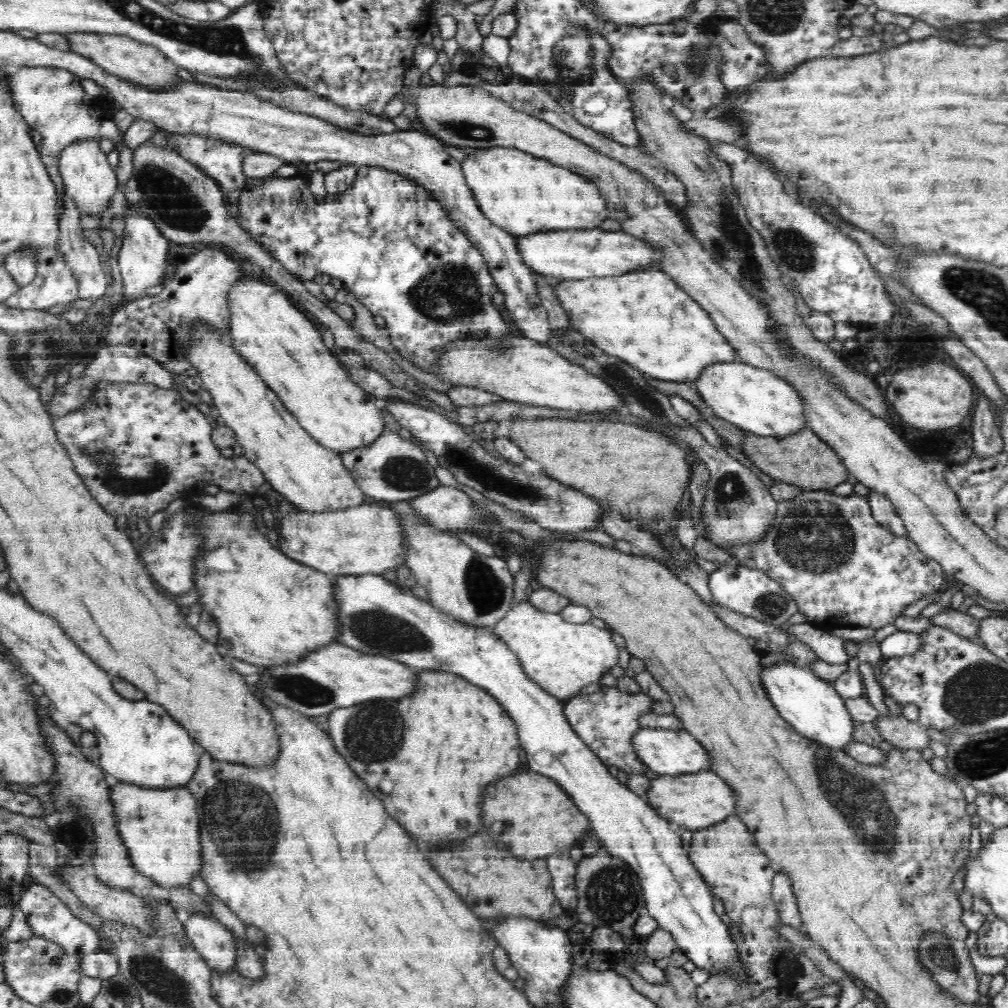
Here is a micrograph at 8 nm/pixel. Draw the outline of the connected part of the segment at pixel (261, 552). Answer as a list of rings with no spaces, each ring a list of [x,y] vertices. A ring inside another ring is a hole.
[[[238,505],[235,507],[224,509],[219,513],[212,514],[210,516],[210,520],[208,520],[208,530],[207,530],[207,538],[206,545],[203,546],[203,549],[199,550],[199,556],[195,558],[195,586],[196,592],[199,594],[198,601],[203,608],[203,612],[208,612],[215,618],[215,621],[218,622],[219,625],[219,638],[218,643],[215,645],[218,648],[218,652],[222,654],[222,656],[228,656],[226,658],[226,662],[233,658],[238,658],[238,660],[243,660],[244,662],[249,662],[250,664],[255,664],[260,667],[269,667],[276,665],[285,665],[288,663],[293,663],[298,659],[301,659],[304,655],[307,655],[309,652],[320,648],[321,646],[326,646],[326,644],[330,644],[330,642],[336,642],[336,636],[338,636],[338,621],[337,621],[337,610],[335,603],[335,598],[332,599],[333,592],[333,584],[334,576],[330,576],[328,574],[324,574],[324,572],[320,572],[315,568],[312,568],[310,565],[306,566],[298,562],[296,559],[290,558],[288,555],[280,552],[279,549],[276,549],[272,544],[268,541],[267,536],[262,534],[260,530],[256,527],[256,522],[254,521],[254,513],[240,513],[238,511]],[[220,548],[228,548],[228,552],[230,552],[233,557],[236,566],[238,566],[237,572],[216,572],[216,570],[207,570],[203,567],[203,559],[210,553],[216,552],[216,550],[220,550]]]

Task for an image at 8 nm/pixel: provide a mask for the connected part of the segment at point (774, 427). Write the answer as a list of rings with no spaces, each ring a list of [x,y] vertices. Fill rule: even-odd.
[[[740,361],[719,362],[708,366],[700,378],[694,380],[694,384],[717,417],[739,426],[745,432],[758,437],[790,437],[808,428],[804,395],[787,379],[763,367]]]

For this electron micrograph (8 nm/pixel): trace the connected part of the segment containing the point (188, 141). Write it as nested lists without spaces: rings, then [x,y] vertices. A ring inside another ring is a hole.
[[[179,134],[176,139],[179,155],[217,181],[225,194],[240,191],[246,185],[242,164],[244,156],[254,150],[194,134]]]

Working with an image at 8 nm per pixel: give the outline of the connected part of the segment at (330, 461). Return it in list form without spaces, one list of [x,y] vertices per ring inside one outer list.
[[[194,328],[192,338],[188,340],[186,358],[194,364],[202,379],[202,387],[210,392],[213,399],[215,414],[223,424],[234,432],[236,442],[244,450],[243,456],[253,462],[272,485],[272,489],[286,497],[294,506],[302,507],[304,512],[321,512],[344,510],[364,503],[364,493],[354,481],[350,471],[343,465],[339,453],[334,453],[322,446],[308,431],[304,430],[296,417],[283,405],[278,395],[273,391],[261,375],[239,354],[233,346],[232,336],[216,336],[214,332],[206,332],[206,328]]]

